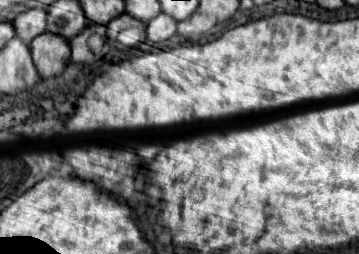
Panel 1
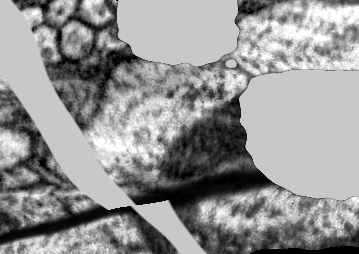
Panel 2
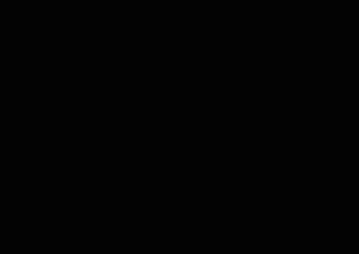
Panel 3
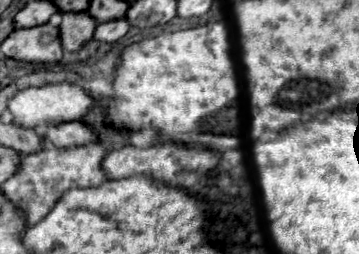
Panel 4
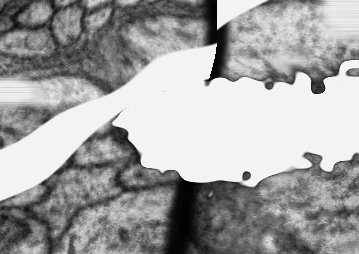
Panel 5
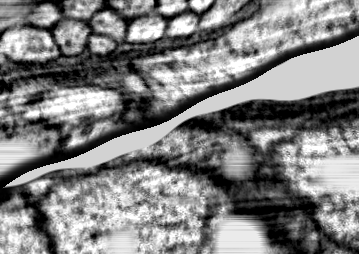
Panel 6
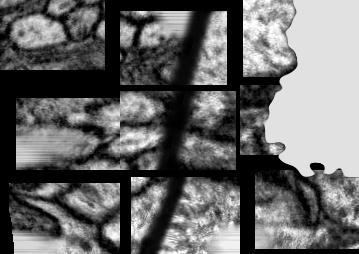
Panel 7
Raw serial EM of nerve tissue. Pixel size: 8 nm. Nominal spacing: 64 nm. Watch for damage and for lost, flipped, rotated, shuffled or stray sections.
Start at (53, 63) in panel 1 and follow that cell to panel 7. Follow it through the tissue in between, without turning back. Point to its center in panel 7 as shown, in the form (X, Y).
(80, 22)

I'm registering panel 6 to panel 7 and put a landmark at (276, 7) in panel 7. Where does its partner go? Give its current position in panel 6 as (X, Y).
(301, 25)

